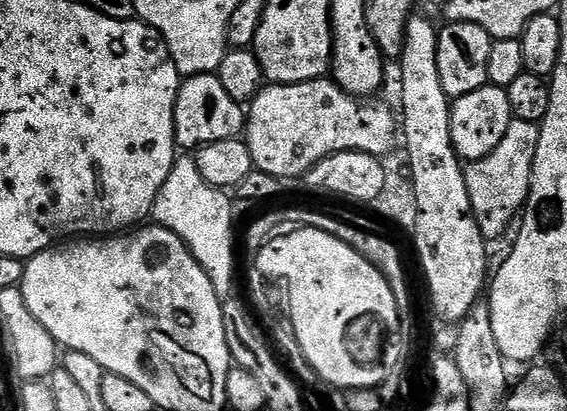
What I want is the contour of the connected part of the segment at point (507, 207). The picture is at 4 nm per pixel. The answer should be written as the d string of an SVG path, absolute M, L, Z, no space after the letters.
M512 118L509 132L501 136L501 144L497 144L497 148L493 148L489 156L466 167L471 212L475 215L484 239L501 237L510 228L511 221L513 226L517 215L527 205L527 198L531 194L533 156L537 156L538 139L538 122Z

